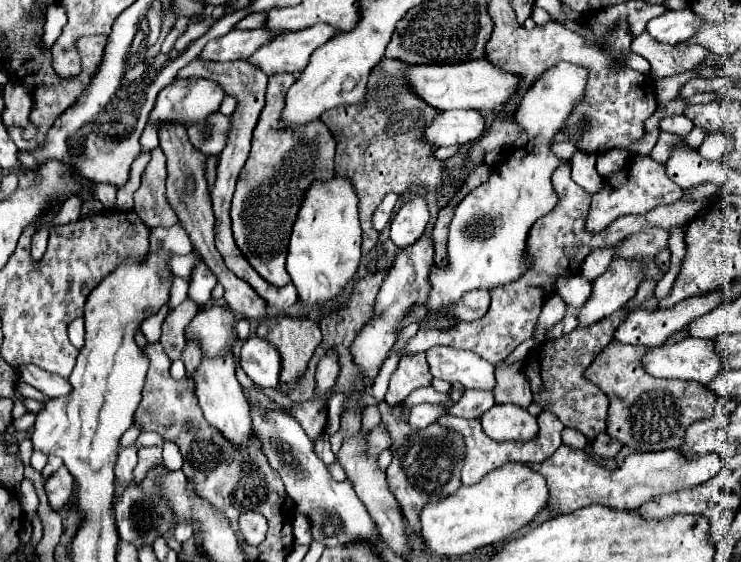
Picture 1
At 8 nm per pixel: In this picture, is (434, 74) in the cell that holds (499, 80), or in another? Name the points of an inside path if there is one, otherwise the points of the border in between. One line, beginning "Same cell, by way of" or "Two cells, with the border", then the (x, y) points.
Same cell, by way of (498, 81), (452, 76)

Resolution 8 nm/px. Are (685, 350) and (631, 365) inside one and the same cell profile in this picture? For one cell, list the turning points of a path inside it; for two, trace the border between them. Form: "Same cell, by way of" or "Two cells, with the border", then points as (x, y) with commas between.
Two cells, with the border (648, 348), (646, 354), (642, 357), (642, 365), (644, 371), (652, 375), (652, 377), (697, 381), (706, 386)

